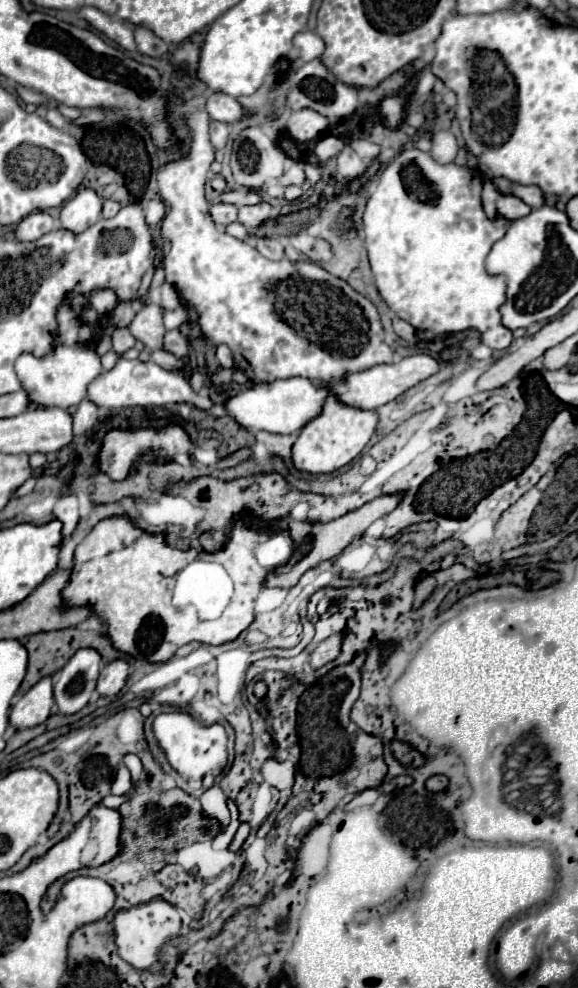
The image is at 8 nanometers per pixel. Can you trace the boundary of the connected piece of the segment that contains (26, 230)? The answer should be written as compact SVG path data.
M33 211L27 215L15 229L15 237L19 241L37 241L45 233L55 229L55 221L47 211Z

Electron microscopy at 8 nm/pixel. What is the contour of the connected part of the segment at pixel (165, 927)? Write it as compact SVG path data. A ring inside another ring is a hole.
M151 899L147 903L139 903L131 909L119 909L113 919L115 927L115 945L119 949L119 955L123 961L137 969L149 969L149 971L159 971L159 955L157 949L169 939L179 935L181 929L181 917L179 911L173 903L165 899Z

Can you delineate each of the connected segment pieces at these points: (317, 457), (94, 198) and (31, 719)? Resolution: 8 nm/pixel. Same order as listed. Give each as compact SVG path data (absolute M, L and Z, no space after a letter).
M329 397L329 401L325 401L325 413L321 413L317 421L305 425L305 429L299 433L299 439L293 445L293 465L307 473L331 473L353 461L363 451L363 447L375 433L375 425L375 411L345 409L345 405L337 405L337 401Z
M83 187L61 209L61 223L65 229L73 229L73 233L81 233L89 225L101 219L101 209L103 209L103 199L93 189Z
M43 677L39 683L35 683L11 709L9 721L17 729L27 729L43 723L51 715L53 701L53 681L51 677Z

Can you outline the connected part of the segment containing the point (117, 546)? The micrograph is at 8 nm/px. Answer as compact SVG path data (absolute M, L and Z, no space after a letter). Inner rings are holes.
M115 515L99 521L83 543L77 545L73 581L69 581L69 589L65 589L65 601L69 601L69 605L93 605L93 611L107 621L109 639L119 651L153 663L167 661L179 647L191 641L207 645L235 641L255 621L255 603L265 587L267 569L285 565L293 555L293 547L295 541L289 537L289 531L256 529L243 517L235 519L223 549L217 551L217 561L221 561L225 569L233 569L233 577L237 577L237 593L233 593L229 609L225 609L217 621L197 621L193 615L173 613L169 593L173 593L173 577L189 565L189 561L195 561L197 557L213 557L213 553L193 547L187 551L175 549L167 543L165 533L149 533L137 527L131 517Z

